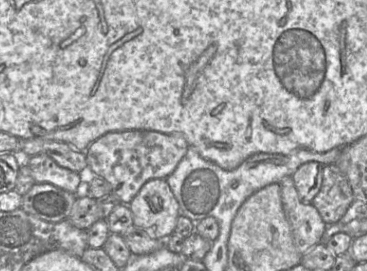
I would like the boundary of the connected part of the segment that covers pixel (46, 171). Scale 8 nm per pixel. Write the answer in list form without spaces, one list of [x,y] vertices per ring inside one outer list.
[[[46,155],[29,157],[27,165],[36,183],[49,183],[77,195],[81,183],[78,173],[61,167]]]

